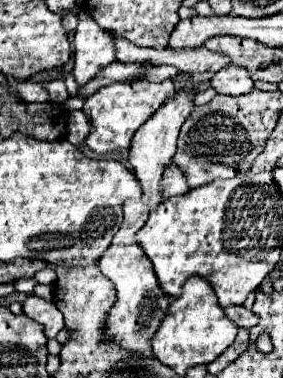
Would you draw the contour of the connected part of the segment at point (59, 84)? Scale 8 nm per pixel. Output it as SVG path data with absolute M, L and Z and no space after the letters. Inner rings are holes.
M50 81L50 83L44 83L44 87L50 93L50 101L64 103L68 99L68 91L66 91L64 81Z

